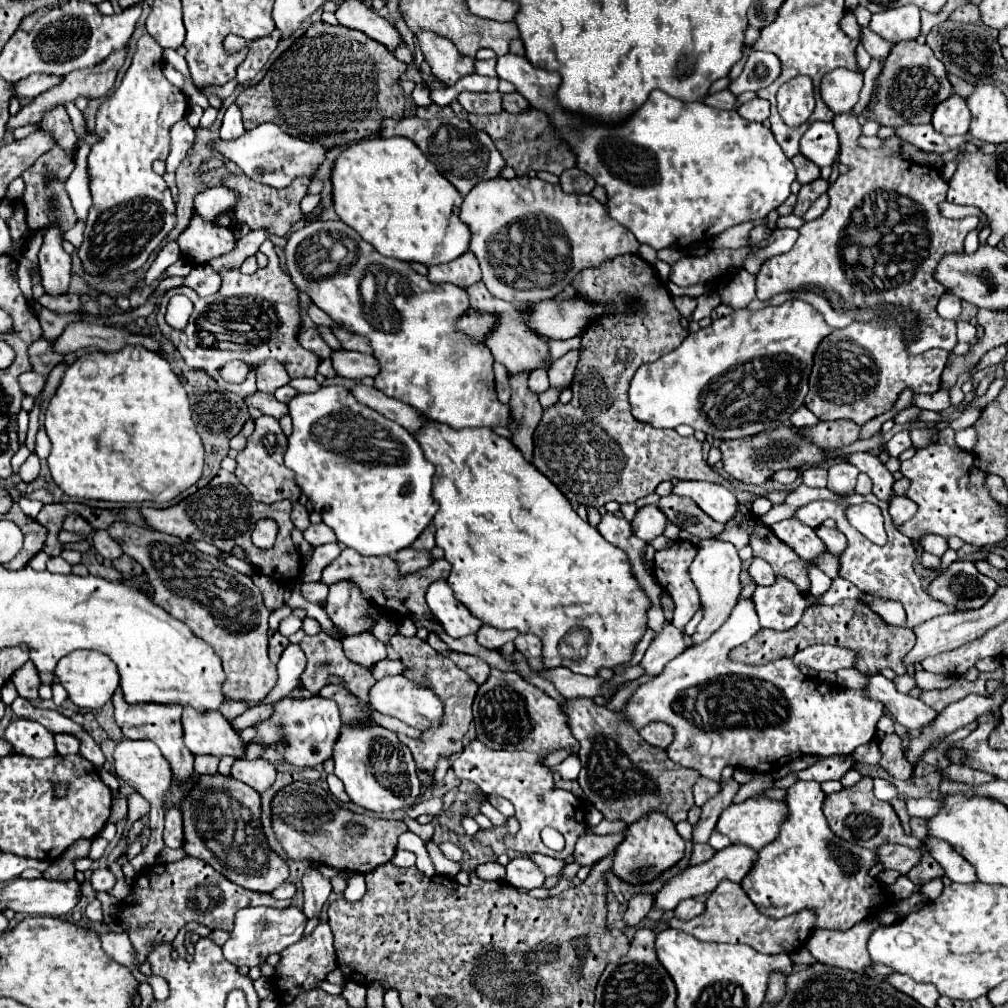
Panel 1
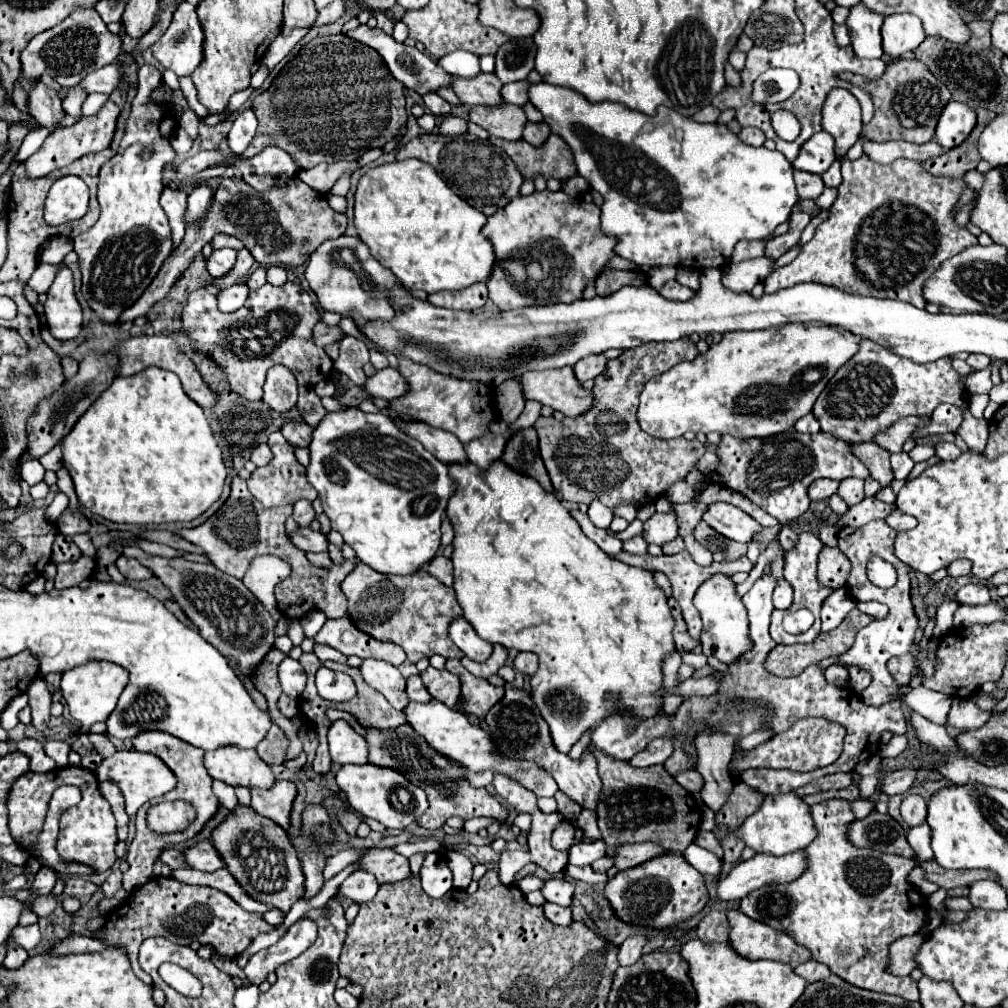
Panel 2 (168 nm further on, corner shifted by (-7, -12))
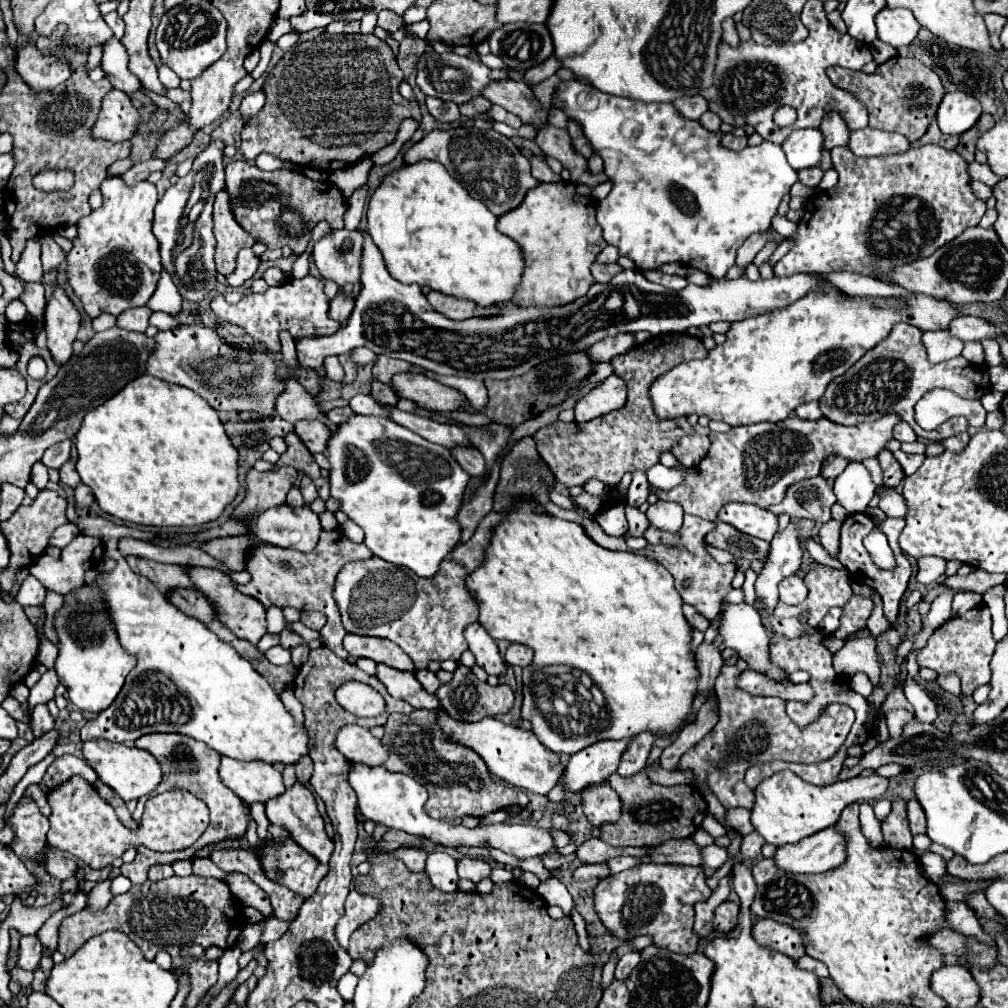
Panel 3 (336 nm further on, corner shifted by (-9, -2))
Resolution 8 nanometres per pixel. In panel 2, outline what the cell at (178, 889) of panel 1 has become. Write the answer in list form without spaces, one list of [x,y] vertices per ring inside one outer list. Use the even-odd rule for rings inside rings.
[[[154,876],[142,888],[132,892],[122,906],[112,910],[104,928],[100,928],[94,936],[106,944],[118,944],[128,948],[134,974],[145,984],[151,985],[152,978],[138,966],[138,948],[150,936],[164,936],[172,942],[180,942],[182,946],[188,946],[190,940],[198,940],[200,944],[214,946],[218,954],[236,958],[252,944],[256,936],[268,934],[276,928],[278,926],[272,926],[264,920],[264,914],[244,910],[228,894],[216,888],[192,886],[182,884],[174,878]]]

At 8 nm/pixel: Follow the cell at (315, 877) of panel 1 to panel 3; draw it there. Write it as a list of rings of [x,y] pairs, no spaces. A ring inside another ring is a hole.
[[[294,784],[290,790],[286,790],[282,796],[272,798],[266,802],[266,816],[272,824],[278,824],[286,830],[290,830],[294,842],[298,842],[304,850],[308,850],[312,856],[316,856],[320,862],[328,862],[332,852],[334,852],[334,842],[326,836],[324,832],[324,822],[322,816],[316,810],[316,802],[314,796],[308,788],[304,788],[302,784]]]

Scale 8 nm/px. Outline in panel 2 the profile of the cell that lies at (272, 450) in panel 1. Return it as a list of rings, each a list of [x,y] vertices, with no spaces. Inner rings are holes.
[[[280,432],[270,434],[268,446],[270,446],[274,456],[264,468],[256,468],[252,472],[252,476],[248,480],[248,488],[250,488],[252,496],[256,500],[260,500],[264,508],[276,508],[276,506],[284,506],[284,504],[294,504],[294,502],[298,502],[302,498],[314,502],[318,494],[308,484],[308,480],[304,476],[304,466],[298,464],[298,460],[294,458],[294,446],[288,446],[288,442],[284,442],[284,436]]]

